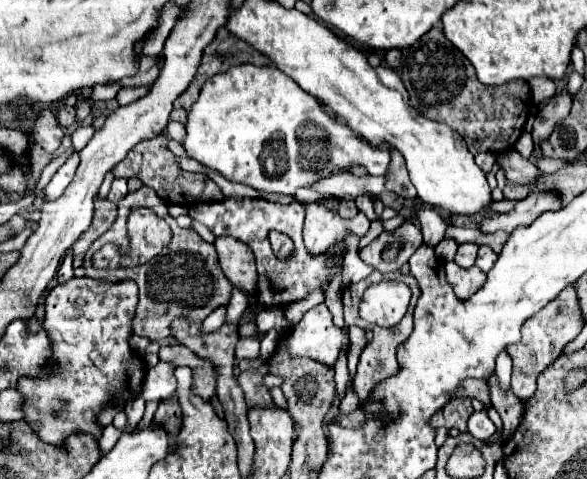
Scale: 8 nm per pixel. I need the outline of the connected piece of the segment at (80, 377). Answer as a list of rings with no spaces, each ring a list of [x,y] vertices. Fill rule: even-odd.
[[[73,277],[69,283],[57,285],[53,291],[49,291],[45,299],[43,329],[55,343],[55,365],[49,369],[49,373],[43,375],[43,379],[21,379],[17,387],[25,397],[25,421],[35,427],[37,435],[43,441],[63,443],[63,439],[71,435],[71,431],[83,431],[101,437],[101,427],[97,425],[95,417],[111,403],[111,397],[129,401],[141,391],[145,379],[143,361],[133,353],[133,349],[129,349],[127,343],[127,339],[131,337],[131,315],[135,315],[135,303],[137,287],[131,281],[123,281],[111,287],[109,283],[95,283],[87,277]]]

